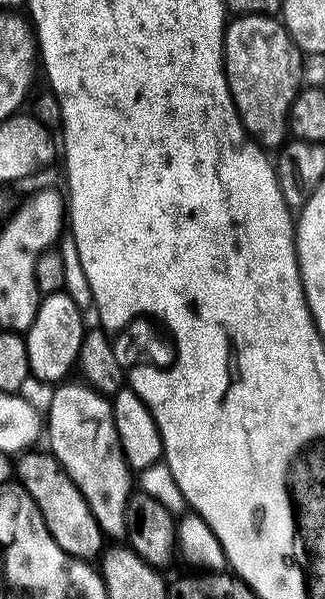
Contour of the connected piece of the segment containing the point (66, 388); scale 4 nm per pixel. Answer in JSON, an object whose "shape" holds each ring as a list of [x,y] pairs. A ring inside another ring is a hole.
{"shape":[[[61,382],[48,401],[46,411],[47,448],[58,459],[58,463],[74,479],[82,499],[94,511],[98,527],[105,538],[113,542],[123,542],[127,535],[125,511],[128,497],[134,492],[134,473],[124,457],[118,431],[115,430],[115,419],[112,414],[112,402],[107,396],[99,393],[86,384]]]}

